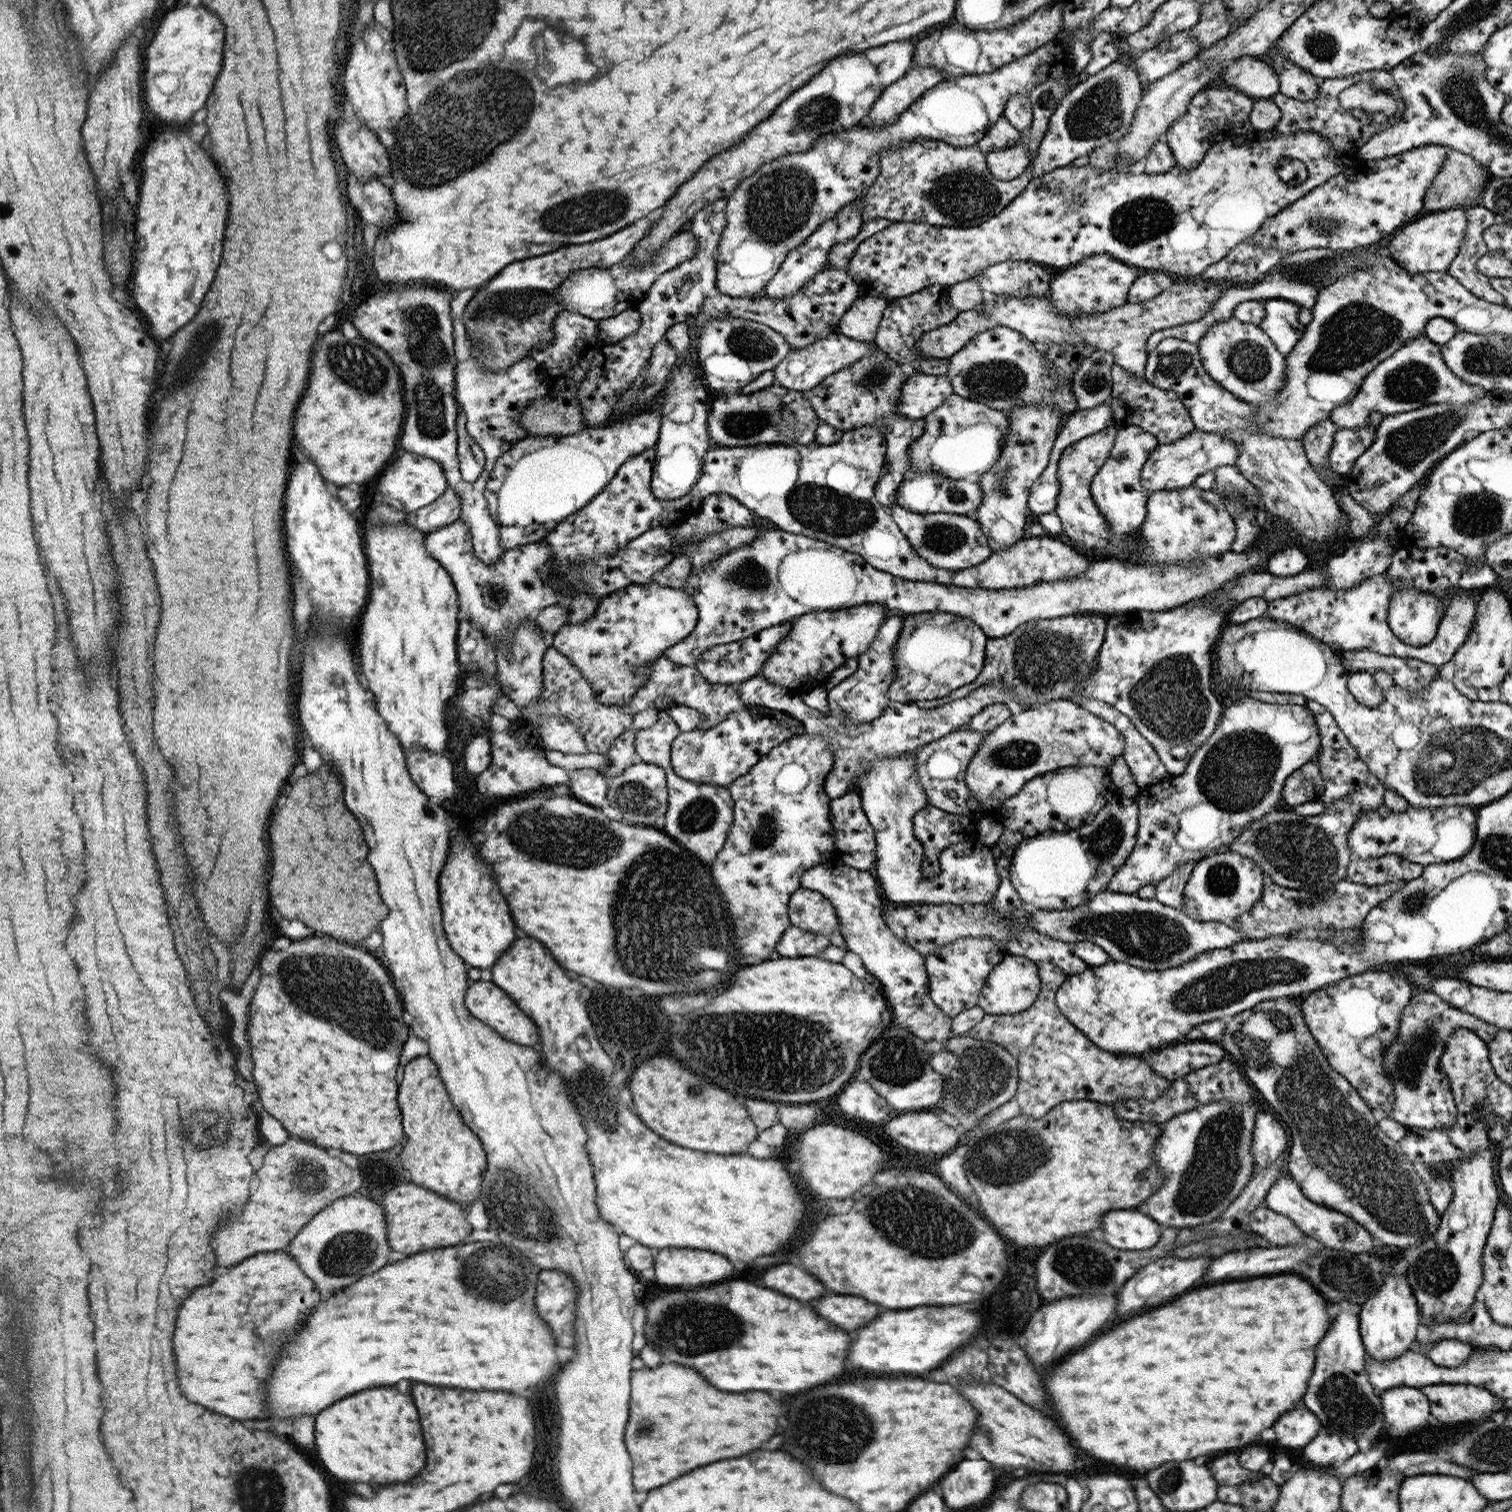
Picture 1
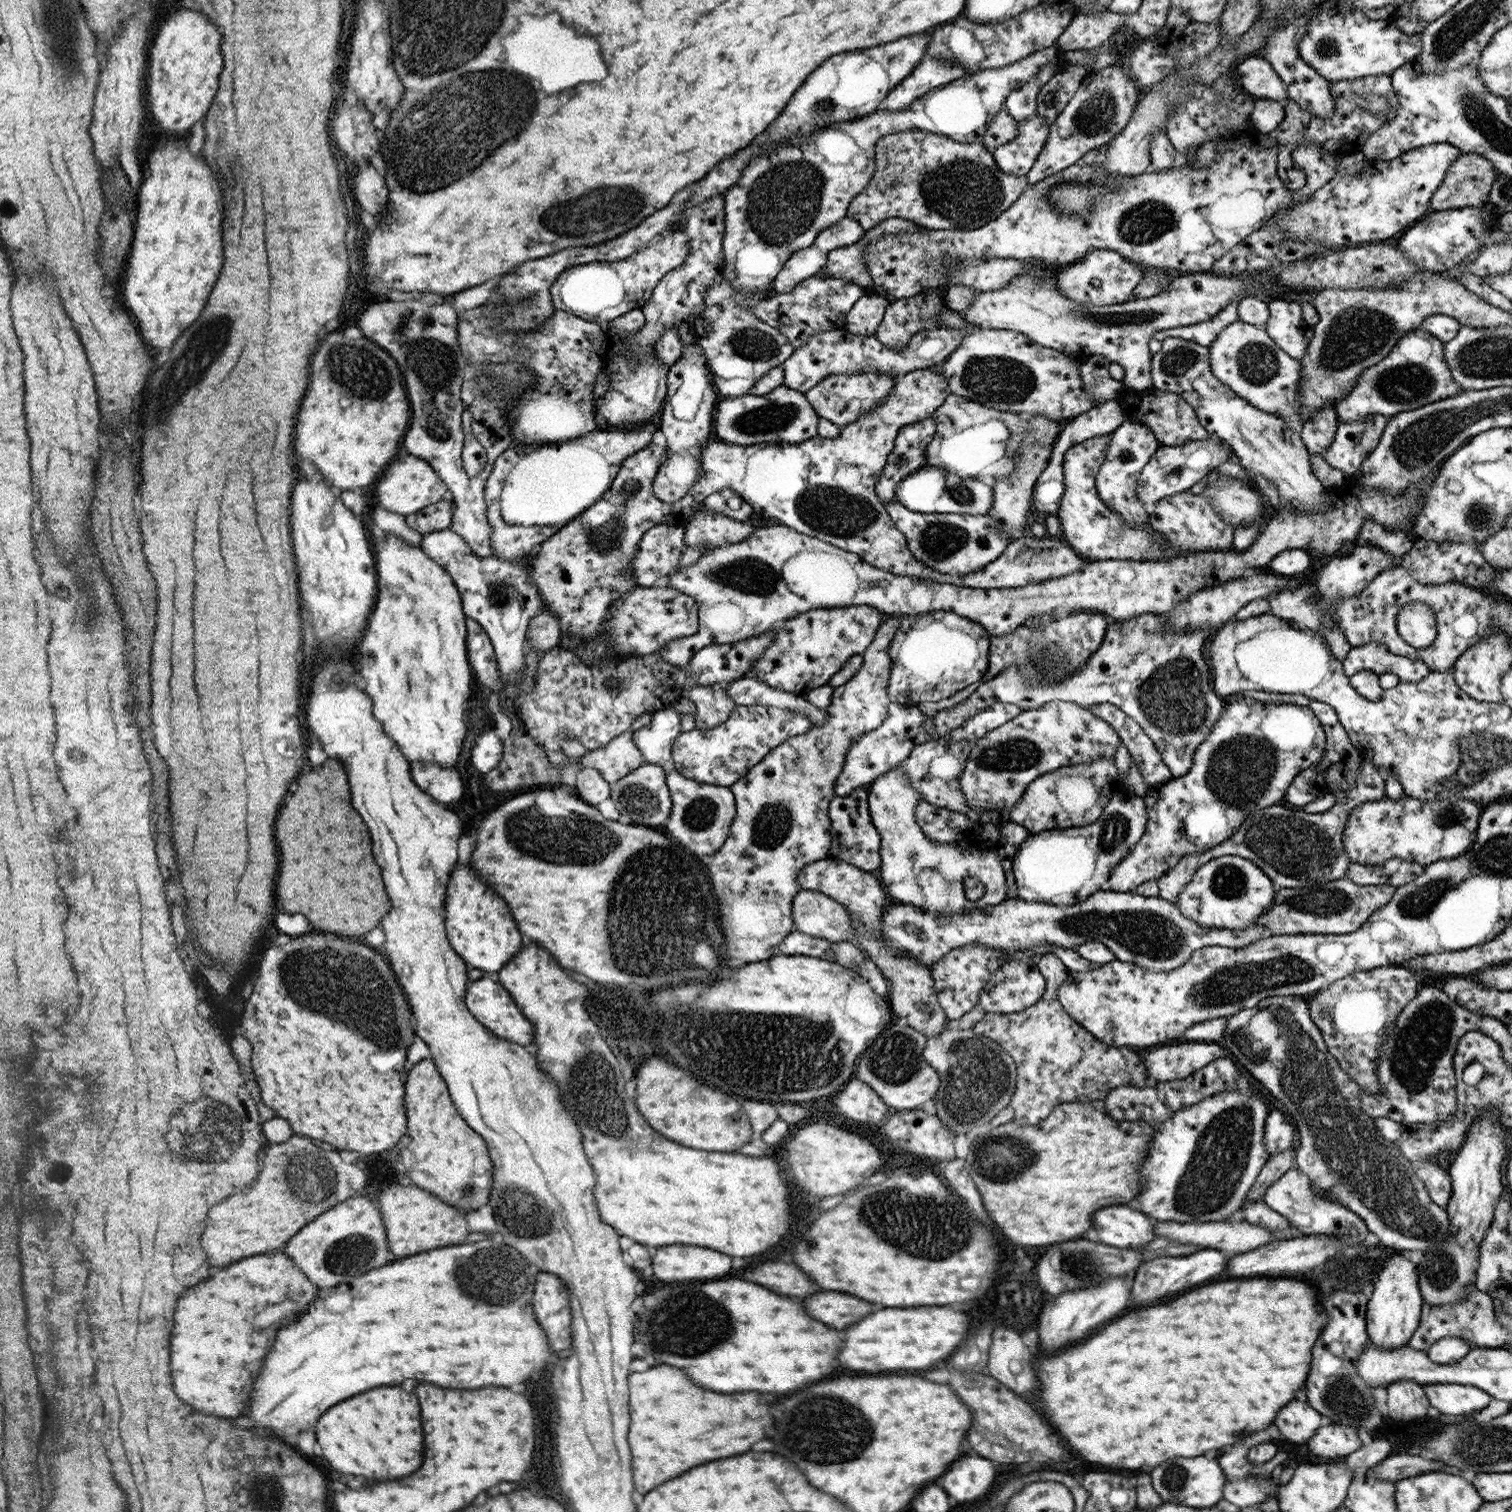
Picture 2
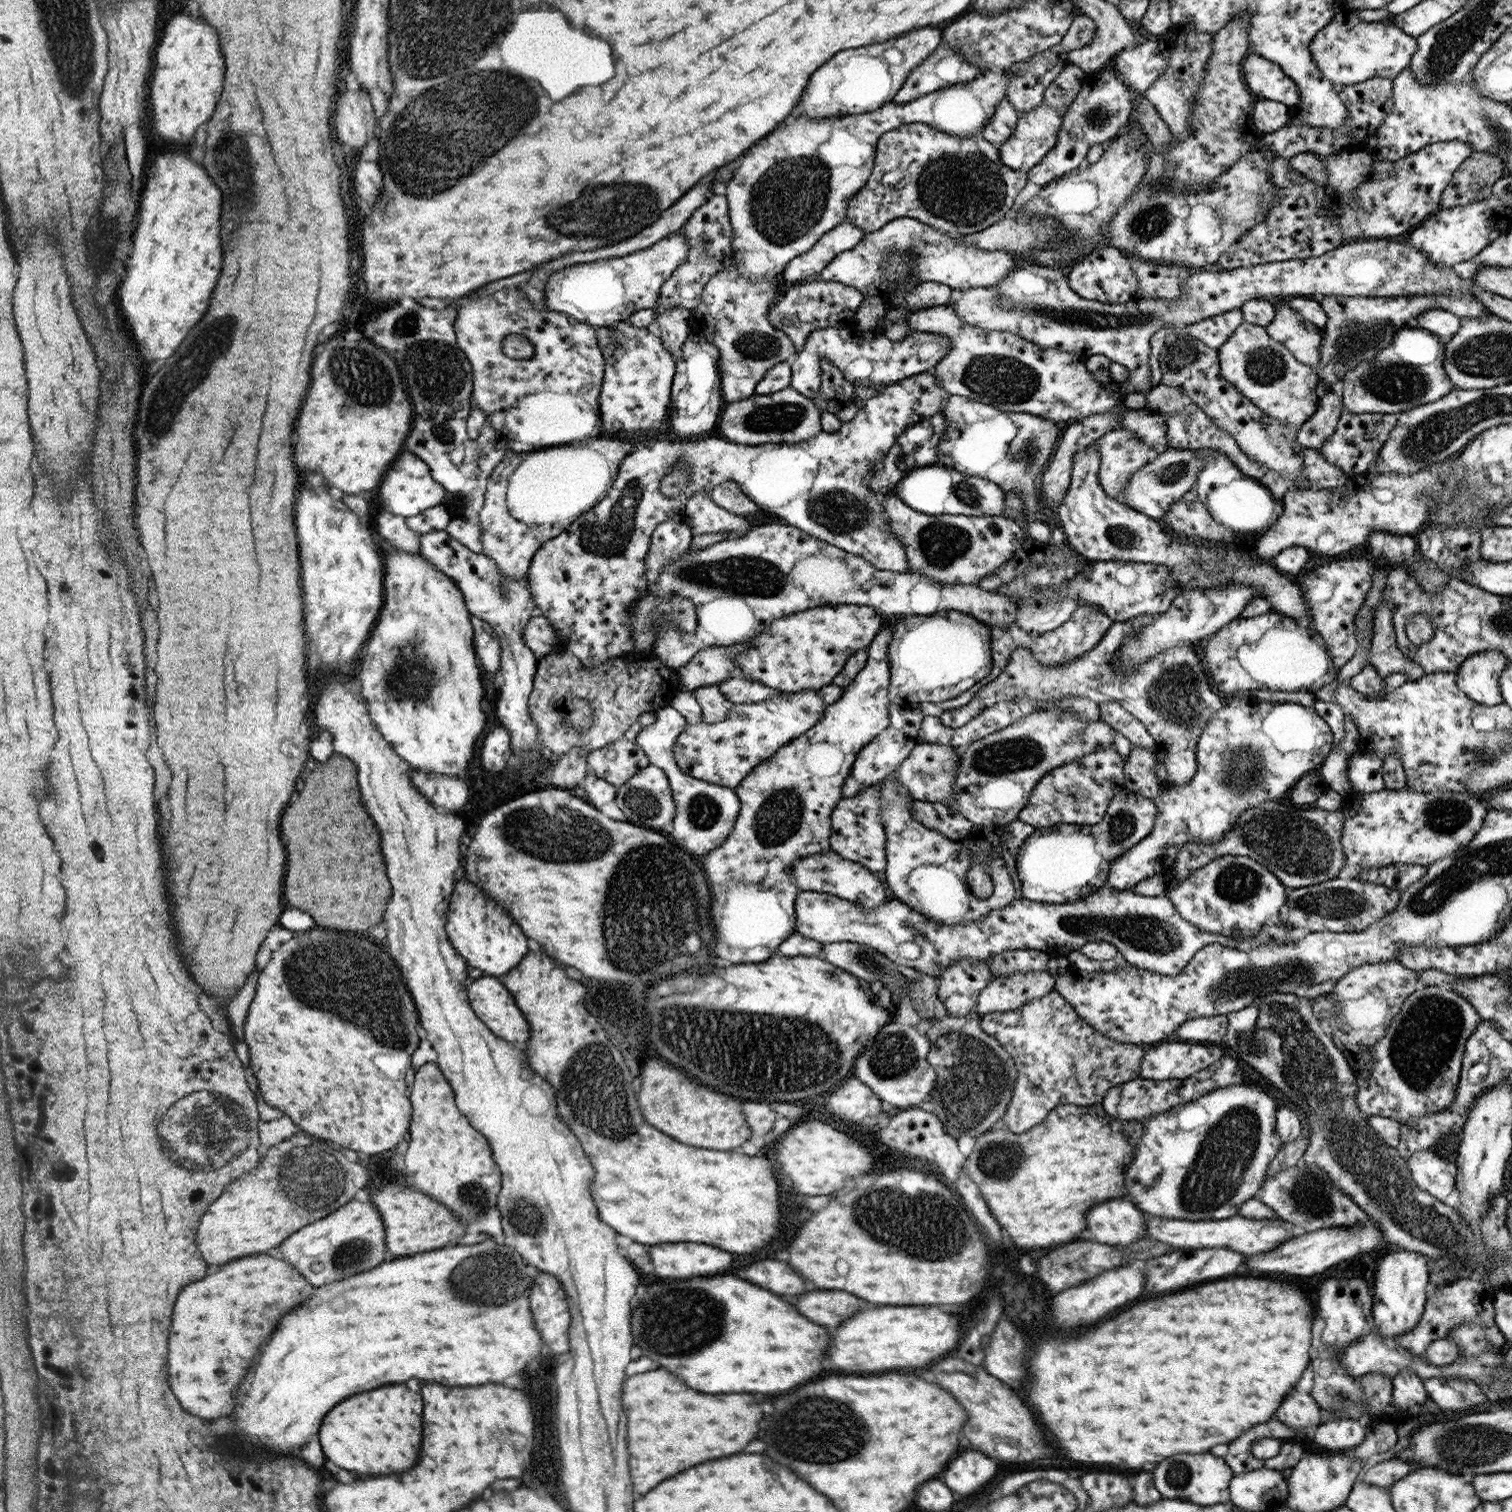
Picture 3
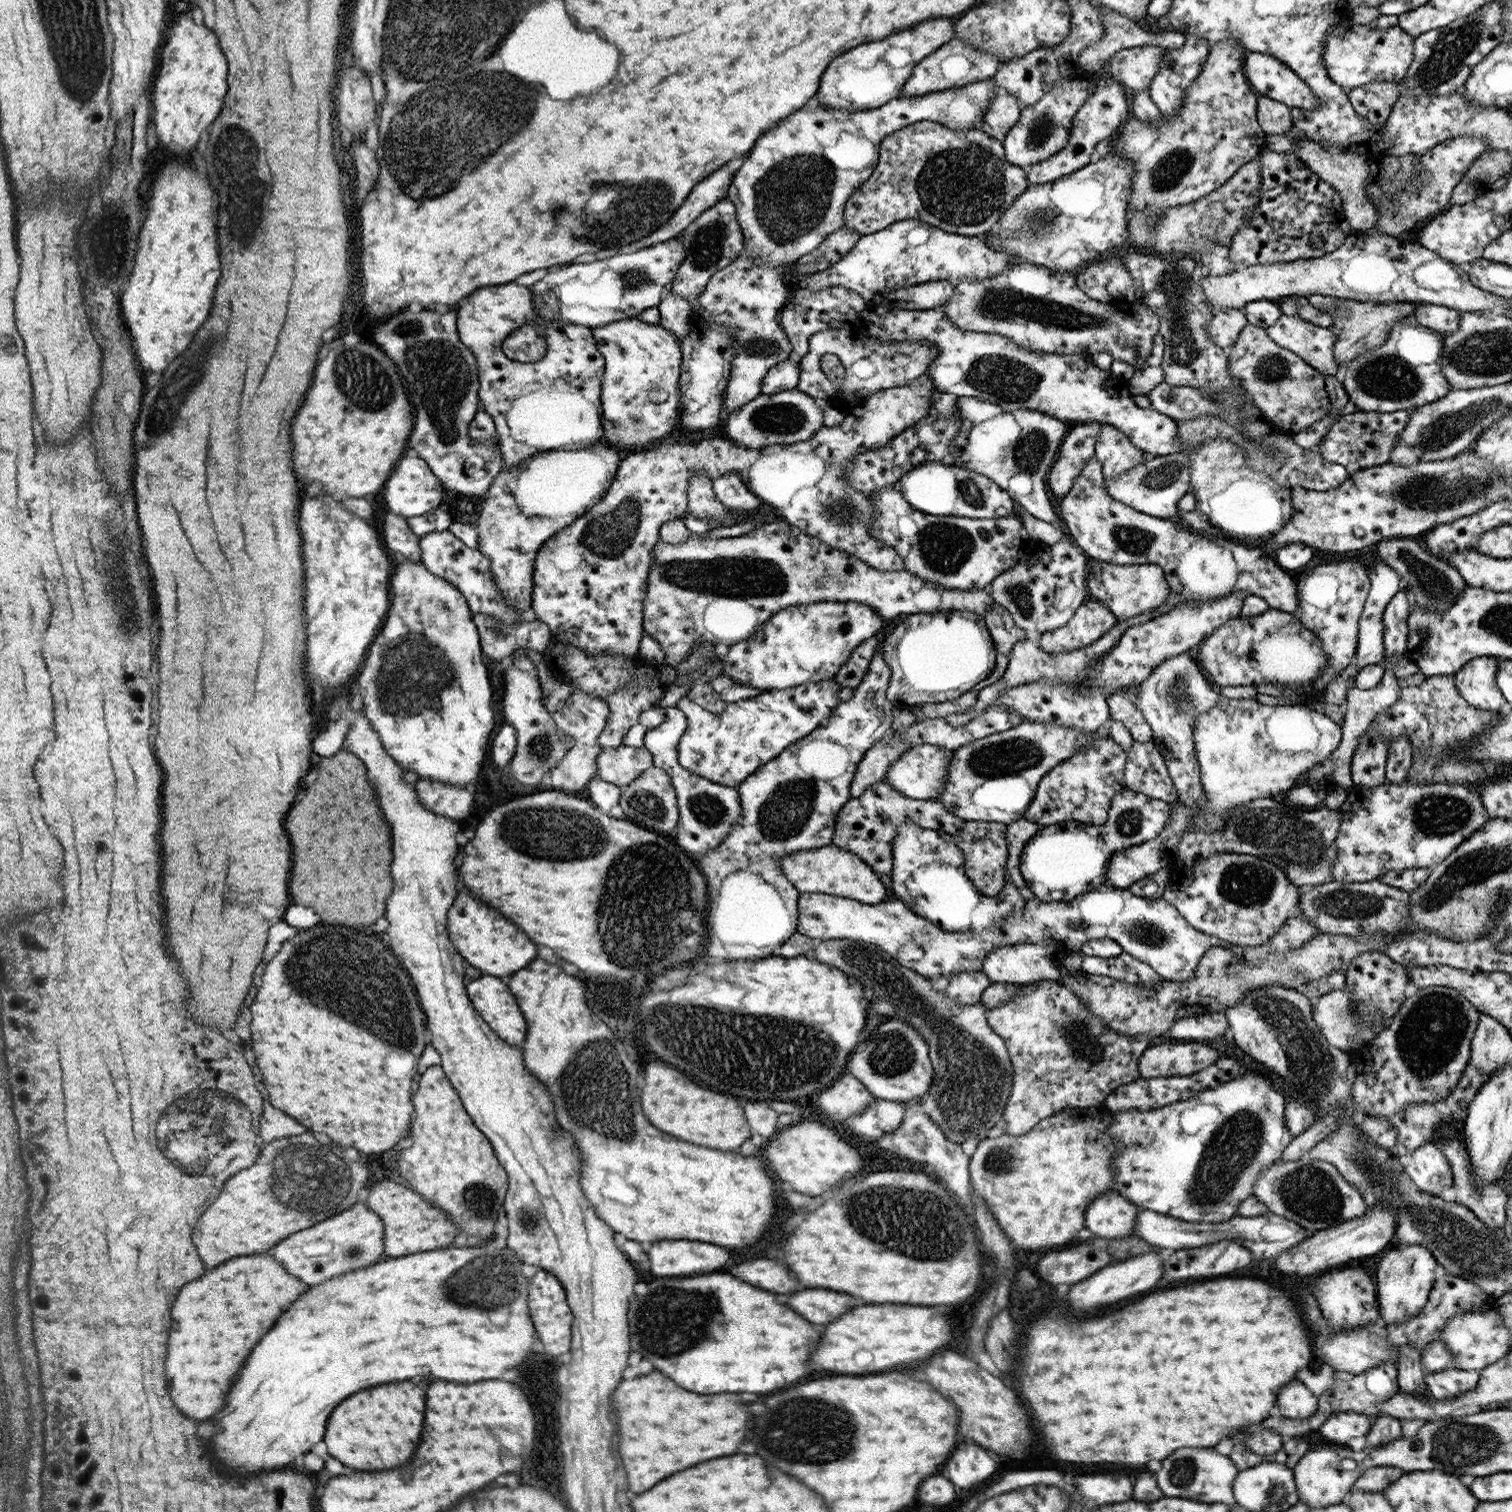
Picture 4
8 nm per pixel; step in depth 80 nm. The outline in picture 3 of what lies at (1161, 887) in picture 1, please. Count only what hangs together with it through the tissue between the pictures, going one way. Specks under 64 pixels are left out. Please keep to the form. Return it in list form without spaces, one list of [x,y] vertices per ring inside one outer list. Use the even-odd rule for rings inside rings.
[[[1358,750],[1351,756],[1348,773],[1353,792],[1368,794],[1385,788],[1383,761],[1369,751]],[[1275,801],[1253,806],[1236,820],[1226,838],[1212,844],[1189,841],[1180,848],[1173,864],[1172,878],[1168,880],[1167,890],[1172,890],[1187,876],[1206,866],[1211,860],[1224,855],[1250,857],[1267,866],[1288,890],[1335,879],[1345,863],[1344,849],[1340,840],[1344,823],[1342,808],[1335,811],[1298,808],[1298,823],[1296,823],[1296,808],[1292,806],[1284,806]]]

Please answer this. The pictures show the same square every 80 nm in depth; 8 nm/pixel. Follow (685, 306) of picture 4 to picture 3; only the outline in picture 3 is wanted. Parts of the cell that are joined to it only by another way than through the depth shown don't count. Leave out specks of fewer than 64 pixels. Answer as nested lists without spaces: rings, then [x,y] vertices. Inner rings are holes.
[[[673,306],[657,317],[660,338],[664,342],[665,349],[669,350],[678,360],[682,356],[683,344],[690,336],[688,319],[693,313],[683,306]]]

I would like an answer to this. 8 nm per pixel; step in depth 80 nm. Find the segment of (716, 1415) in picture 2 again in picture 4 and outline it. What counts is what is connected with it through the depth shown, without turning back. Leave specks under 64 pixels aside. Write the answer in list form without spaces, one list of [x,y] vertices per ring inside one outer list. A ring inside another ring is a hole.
[[[658,1370],[634,1380],[624,1380],[622,1386],[618,1386],[618,1390],[614,1392],[612,1402],[620,1416],[620,1454],[626,1472],[630,1474],[630,1490],[634,1492],[646,1492],[660,1480],[698,1462],[736,1454],[746,1436],[748,1420],[752,1422],[752,1414],[746,1410],[748,1404],[738,1394],[694,1394],[674,1384]]]

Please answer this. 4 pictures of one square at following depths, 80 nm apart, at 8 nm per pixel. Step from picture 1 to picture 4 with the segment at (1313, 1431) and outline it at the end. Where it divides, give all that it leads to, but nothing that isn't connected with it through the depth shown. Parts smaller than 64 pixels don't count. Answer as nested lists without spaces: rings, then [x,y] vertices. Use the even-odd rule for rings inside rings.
[[[1292,1380],[1288,1386],[1280,1390],[1276,1408],[1284,1418],[1306,1419],[1318,1411],[1318,1402],[1319,1396],[1310,1392],[1300,1380]]]

